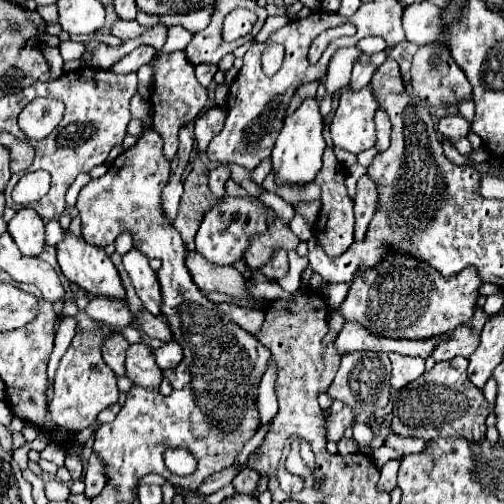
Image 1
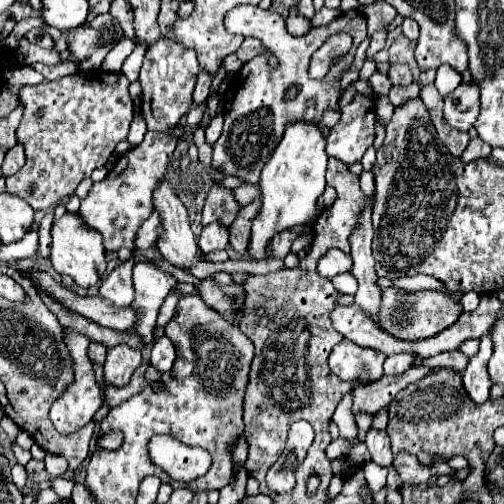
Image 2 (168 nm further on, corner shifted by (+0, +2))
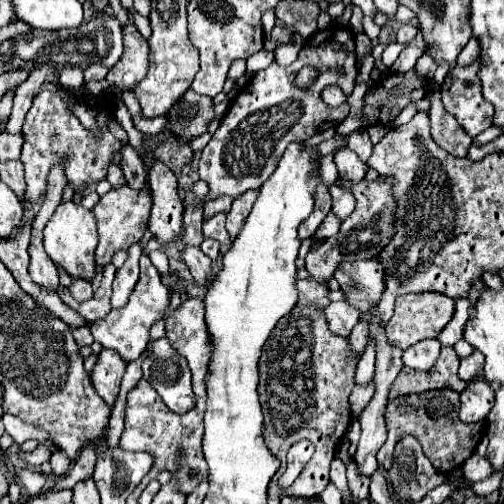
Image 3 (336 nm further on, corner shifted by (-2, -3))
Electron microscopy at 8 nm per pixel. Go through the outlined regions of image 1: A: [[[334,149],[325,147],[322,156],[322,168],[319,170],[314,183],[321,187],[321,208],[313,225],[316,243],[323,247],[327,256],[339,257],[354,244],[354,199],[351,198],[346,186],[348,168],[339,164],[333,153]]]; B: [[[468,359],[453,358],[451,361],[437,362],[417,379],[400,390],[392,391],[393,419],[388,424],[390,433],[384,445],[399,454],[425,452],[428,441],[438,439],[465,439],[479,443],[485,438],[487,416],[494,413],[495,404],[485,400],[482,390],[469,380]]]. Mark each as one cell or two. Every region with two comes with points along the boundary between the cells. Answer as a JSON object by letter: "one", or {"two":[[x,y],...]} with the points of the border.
{"A":"one","B":{"two":[[390,431],[404,437],[421,438],[427,441]]}}

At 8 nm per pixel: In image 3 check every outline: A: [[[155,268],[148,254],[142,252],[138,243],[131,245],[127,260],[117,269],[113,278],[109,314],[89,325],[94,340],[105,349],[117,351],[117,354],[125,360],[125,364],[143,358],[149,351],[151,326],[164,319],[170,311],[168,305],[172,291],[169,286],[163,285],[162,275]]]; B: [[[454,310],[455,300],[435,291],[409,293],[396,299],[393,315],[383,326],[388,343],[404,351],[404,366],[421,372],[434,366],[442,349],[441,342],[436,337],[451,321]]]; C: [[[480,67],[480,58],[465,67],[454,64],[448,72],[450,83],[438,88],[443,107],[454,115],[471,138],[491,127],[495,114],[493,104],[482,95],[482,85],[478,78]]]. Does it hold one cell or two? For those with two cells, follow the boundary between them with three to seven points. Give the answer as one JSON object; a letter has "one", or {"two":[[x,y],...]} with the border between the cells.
{"A":{"two":[[142,252],[139,258],[139,276],[126,302],[118,308],[111,307]]},"B":{"two":[[435,338],[432,337],[415,342],[404,352]]},"C":"one"}

